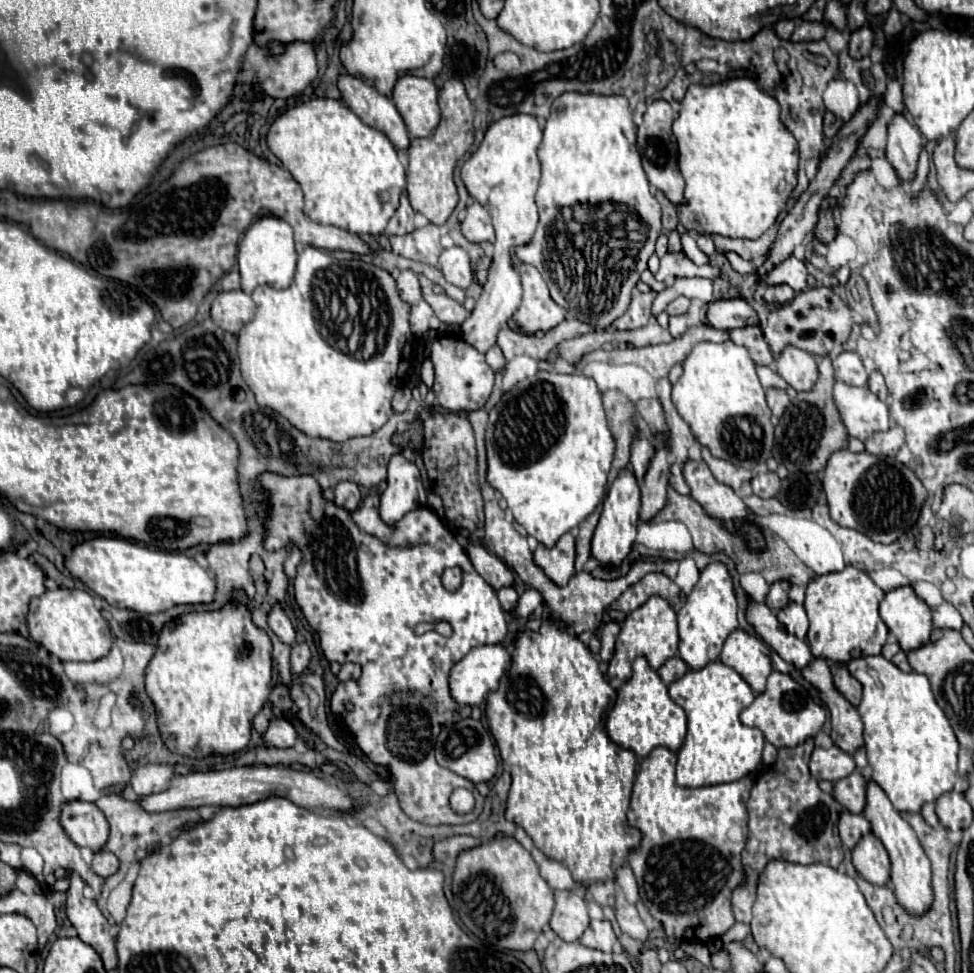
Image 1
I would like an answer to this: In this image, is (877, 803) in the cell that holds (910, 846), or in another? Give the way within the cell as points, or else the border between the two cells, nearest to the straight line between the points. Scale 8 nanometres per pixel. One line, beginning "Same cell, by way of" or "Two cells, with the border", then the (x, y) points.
Same cell, by way of (901, 827)

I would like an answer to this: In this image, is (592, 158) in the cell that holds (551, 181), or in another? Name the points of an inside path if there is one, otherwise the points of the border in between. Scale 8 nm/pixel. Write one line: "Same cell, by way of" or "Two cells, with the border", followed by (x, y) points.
Same cell, by way of (591, 169)

